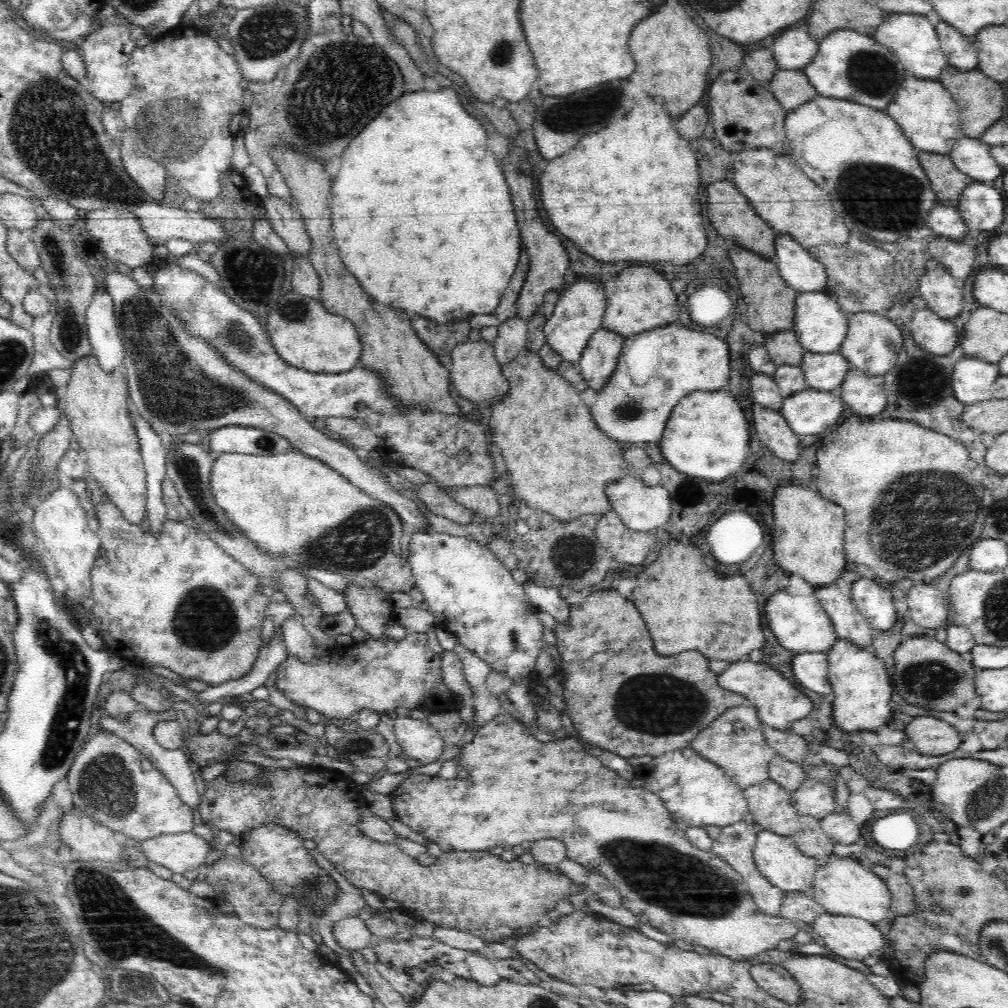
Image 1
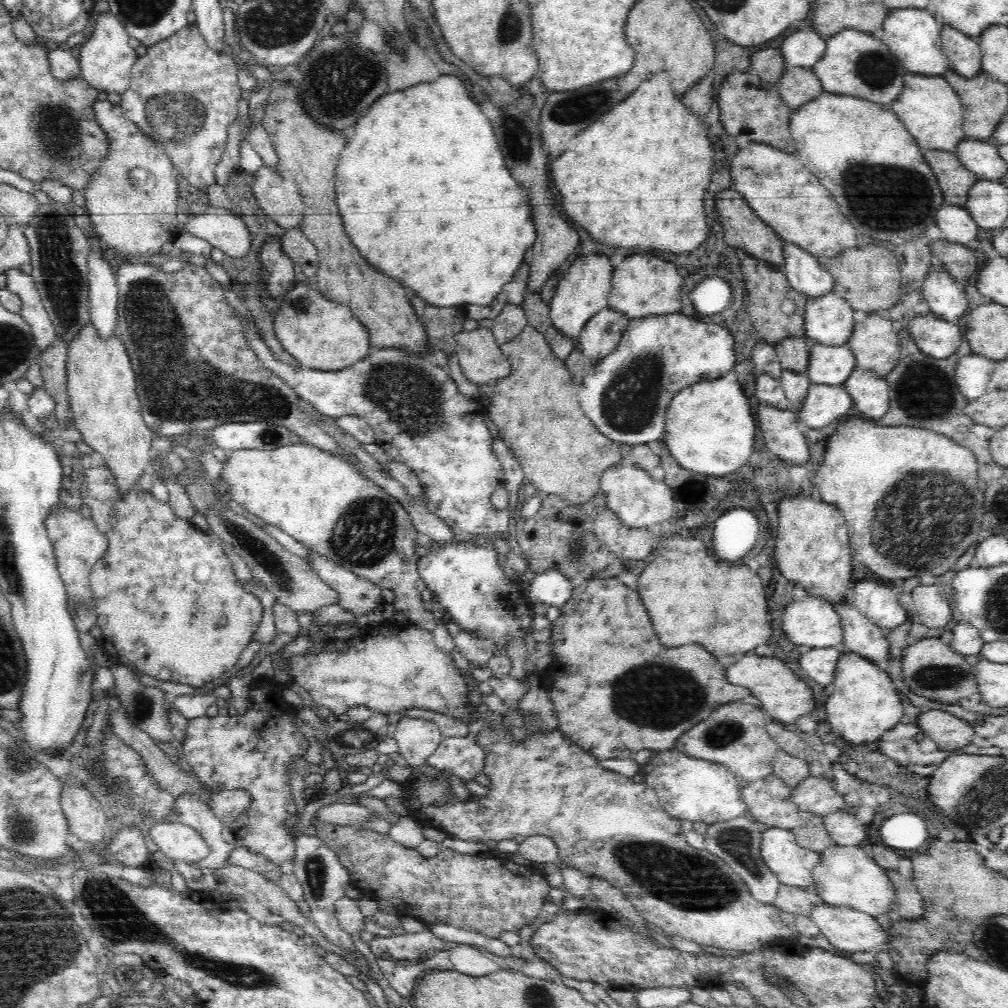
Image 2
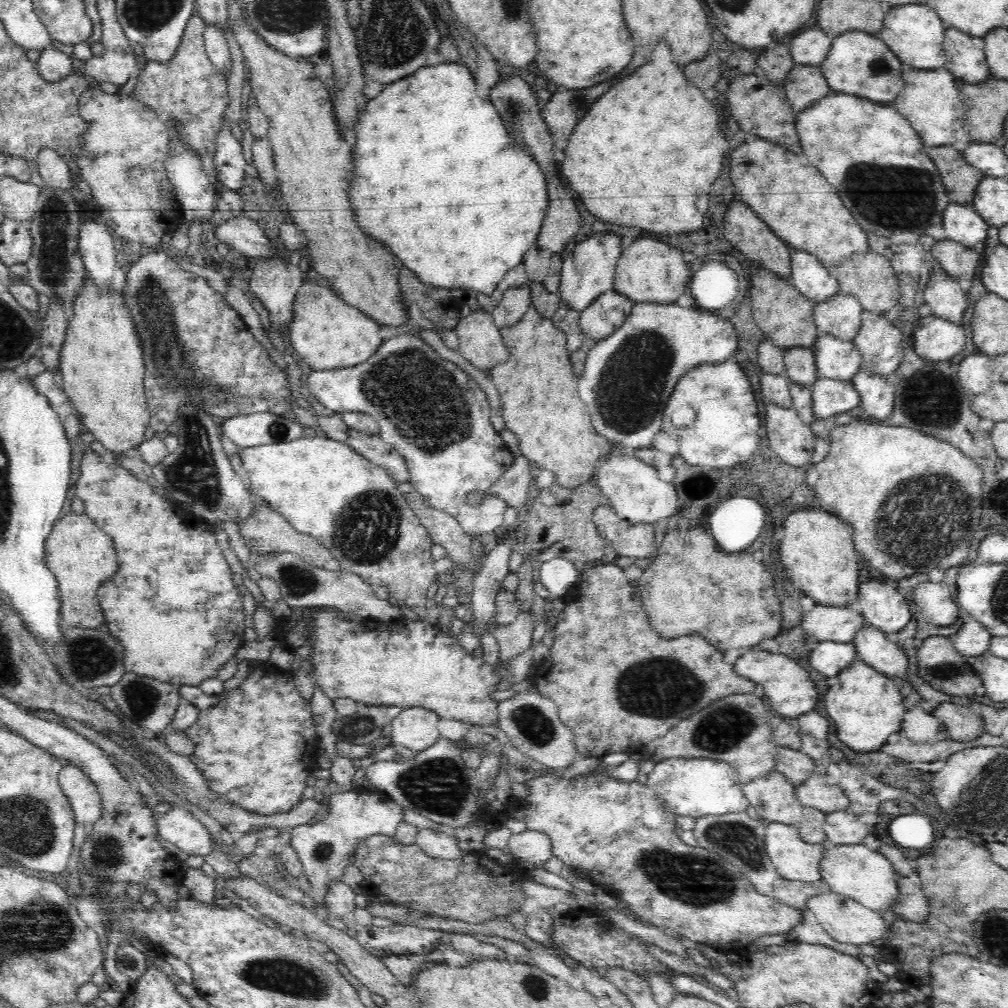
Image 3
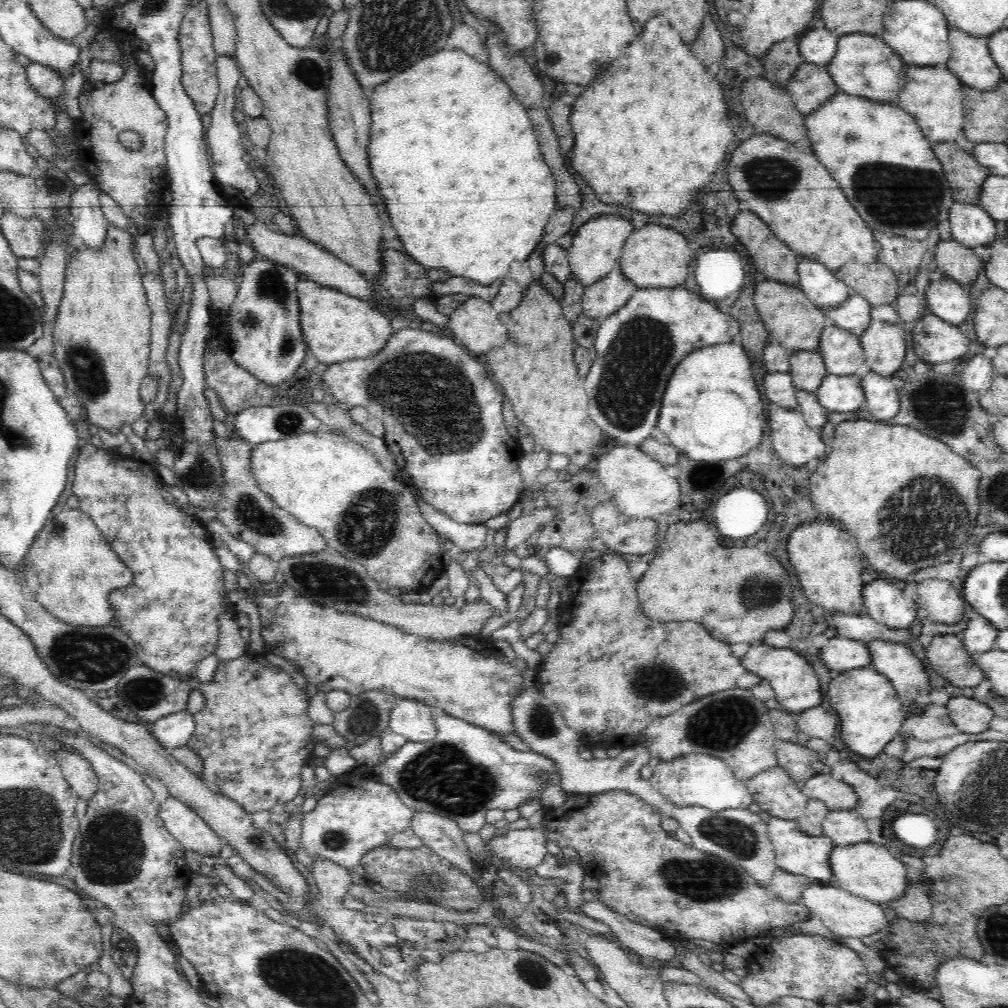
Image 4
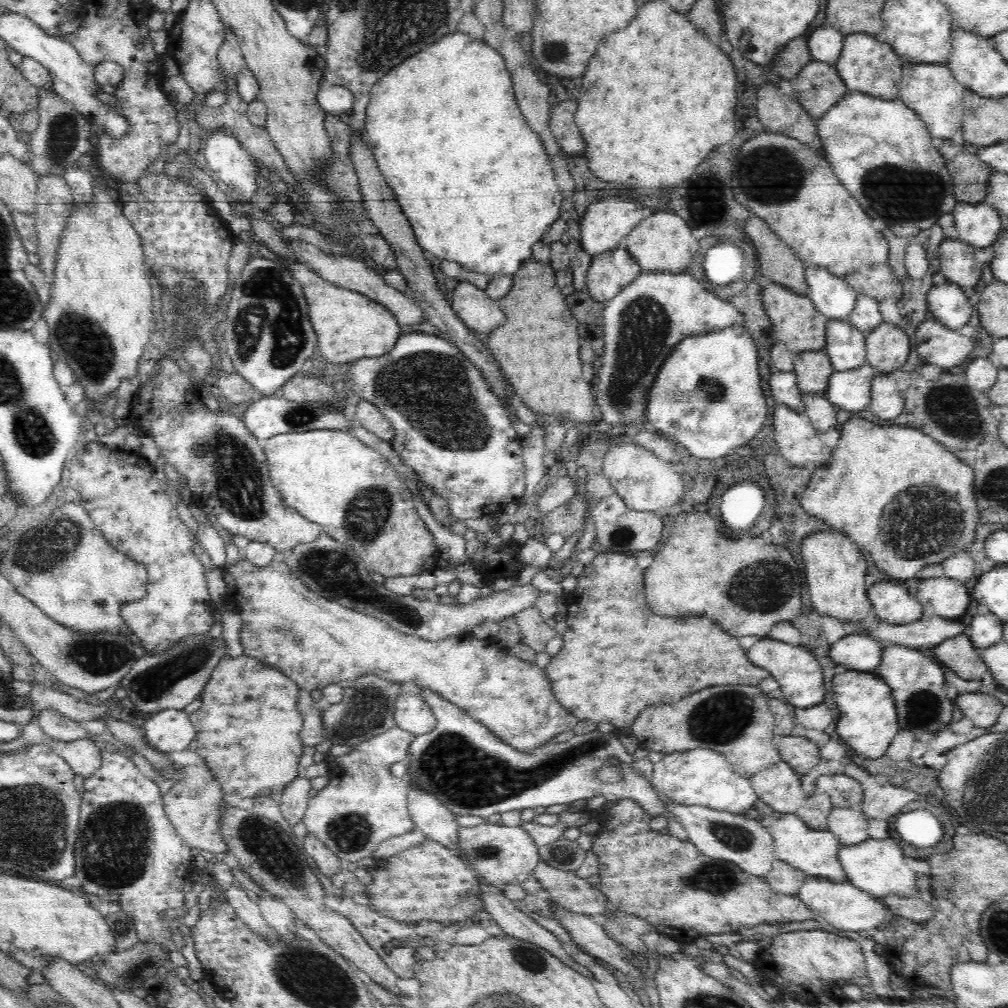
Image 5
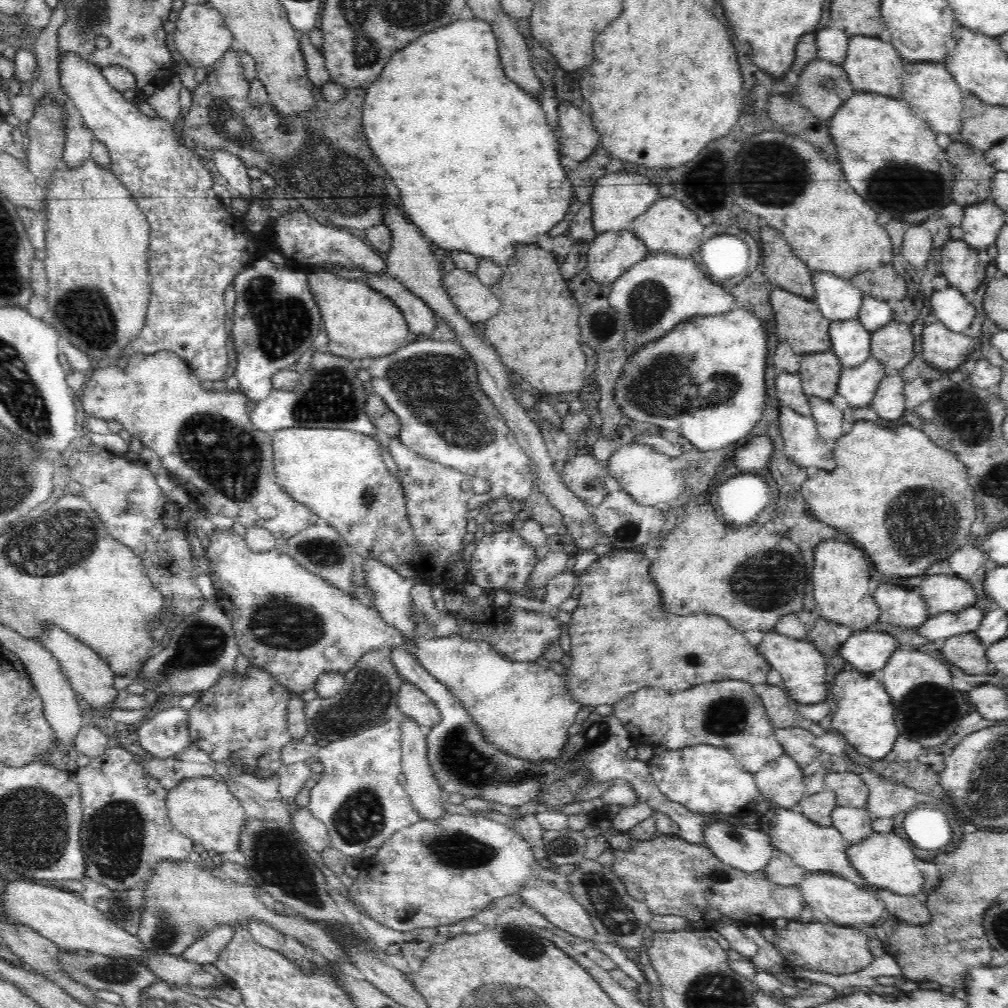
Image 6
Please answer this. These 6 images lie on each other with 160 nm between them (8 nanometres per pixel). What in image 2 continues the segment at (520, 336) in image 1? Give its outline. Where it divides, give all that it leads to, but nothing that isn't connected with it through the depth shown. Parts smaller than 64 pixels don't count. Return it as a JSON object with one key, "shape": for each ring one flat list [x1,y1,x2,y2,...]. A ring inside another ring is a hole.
{"shape":[[508,303,493,320,493,331,496,343,500,347,515,340,527,326,527,313,520,304]]}

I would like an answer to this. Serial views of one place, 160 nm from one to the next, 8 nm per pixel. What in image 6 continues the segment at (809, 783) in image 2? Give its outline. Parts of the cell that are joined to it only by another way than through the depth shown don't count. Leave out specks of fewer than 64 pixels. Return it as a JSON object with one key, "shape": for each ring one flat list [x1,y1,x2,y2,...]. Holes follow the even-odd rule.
{"shape":[[853,772,830,773,824,782,826,789,835,793,837,806,862,808,867,803,868,787]]}

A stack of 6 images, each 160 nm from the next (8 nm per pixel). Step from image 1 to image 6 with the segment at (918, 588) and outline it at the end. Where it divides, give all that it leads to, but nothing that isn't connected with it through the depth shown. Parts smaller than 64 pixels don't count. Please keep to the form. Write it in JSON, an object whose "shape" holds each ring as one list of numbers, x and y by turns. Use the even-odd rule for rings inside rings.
{"shape":[[924,575,920,594,931,616,942,612,960,612,975,604,974,587,956,575]]}

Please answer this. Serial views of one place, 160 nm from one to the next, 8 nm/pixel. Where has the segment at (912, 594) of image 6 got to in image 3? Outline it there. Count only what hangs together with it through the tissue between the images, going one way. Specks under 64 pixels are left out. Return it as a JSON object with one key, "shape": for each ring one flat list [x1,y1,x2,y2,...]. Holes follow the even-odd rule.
{"shape":[[869,578,861,580,857,588,859,596,856,603,860,604,860,612,865,616,865,621,886,634,898,633,910,622,912,615,917,613,911,604,910,597,902,597,897,588,897,580,882,582]]}

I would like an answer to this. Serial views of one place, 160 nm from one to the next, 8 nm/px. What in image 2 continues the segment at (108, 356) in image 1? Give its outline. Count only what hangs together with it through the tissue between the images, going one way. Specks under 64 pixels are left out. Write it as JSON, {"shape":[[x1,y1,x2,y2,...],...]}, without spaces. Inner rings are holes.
{"shape":[[95,241,91,242,88,254,88,284,91,324,106,341,115,336,119,288,117,275,103,258,102,246]]}

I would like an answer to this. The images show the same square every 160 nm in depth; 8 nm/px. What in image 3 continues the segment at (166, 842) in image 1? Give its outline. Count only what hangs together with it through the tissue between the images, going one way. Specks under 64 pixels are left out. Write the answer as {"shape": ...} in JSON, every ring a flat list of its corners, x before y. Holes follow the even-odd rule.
{"shape":[[172,806,159,821,158,835,190,856,212,852,212,837,202,822,184,808]]}

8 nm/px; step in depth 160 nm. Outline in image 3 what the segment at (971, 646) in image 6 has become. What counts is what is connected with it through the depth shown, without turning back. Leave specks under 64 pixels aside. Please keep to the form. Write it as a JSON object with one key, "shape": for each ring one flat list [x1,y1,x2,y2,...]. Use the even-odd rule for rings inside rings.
{"shape":[[954,635,926,638,916,649,915,662,918,676,924,678,934,690,962,696,982,682,964,655,954,648,953,640]]}

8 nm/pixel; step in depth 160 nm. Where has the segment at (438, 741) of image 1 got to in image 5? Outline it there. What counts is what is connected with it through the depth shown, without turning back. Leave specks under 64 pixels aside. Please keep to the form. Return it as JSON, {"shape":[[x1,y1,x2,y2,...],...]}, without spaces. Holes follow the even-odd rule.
{"shape":[[405,690,396,699,395,724,416,735,423,735,435,729,437,720,430,705,415,690]]}

